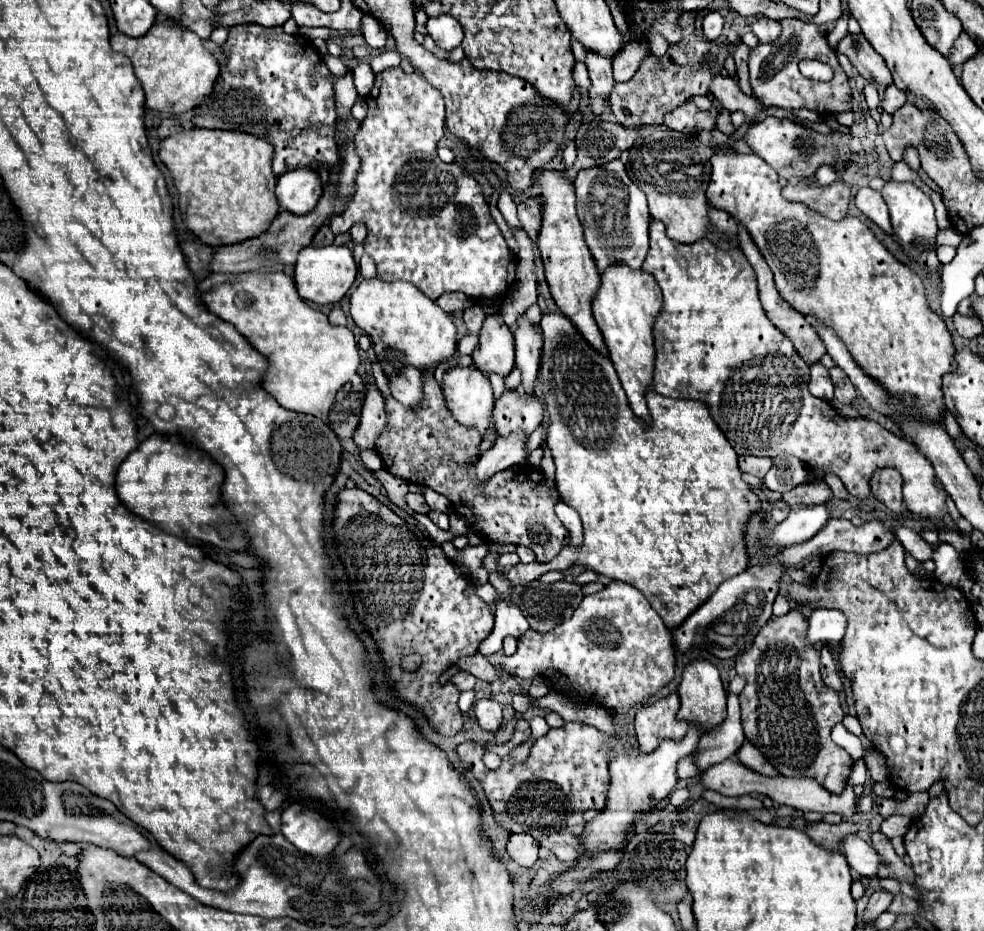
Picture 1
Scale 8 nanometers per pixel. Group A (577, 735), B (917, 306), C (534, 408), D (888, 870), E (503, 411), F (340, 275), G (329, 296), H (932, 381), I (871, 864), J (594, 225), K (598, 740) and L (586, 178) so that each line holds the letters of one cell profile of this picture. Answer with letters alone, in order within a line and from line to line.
A K
B H
C E
D
F G
I
J L

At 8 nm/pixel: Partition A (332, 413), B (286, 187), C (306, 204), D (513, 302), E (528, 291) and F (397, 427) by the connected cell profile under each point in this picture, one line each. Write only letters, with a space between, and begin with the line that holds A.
A
B C
D E
F

